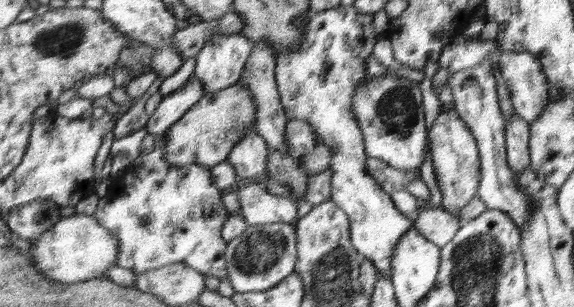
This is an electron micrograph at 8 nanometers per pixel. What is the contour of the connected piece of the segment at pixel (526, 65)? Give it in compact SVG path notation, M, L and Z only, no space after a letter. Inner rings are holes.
M502 51L496 60L500 64L500 71L507 89L510 91L514 113L524 119L529 125L540 117L550 99L551 85L548 83L545 74L542 72L541 62L528 51Z

